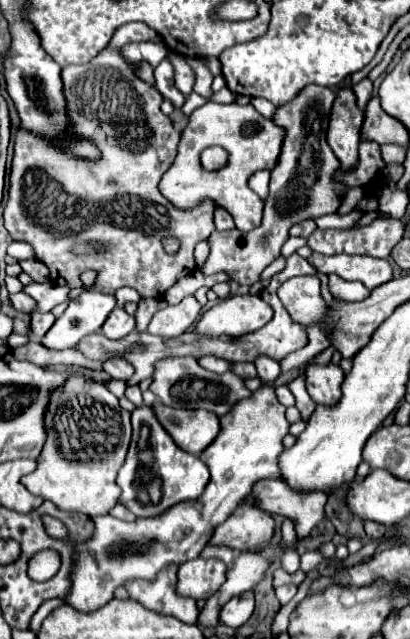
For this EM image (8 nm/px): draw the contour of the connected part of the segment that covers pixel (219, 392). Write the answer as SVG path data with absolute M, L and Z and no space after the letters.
M193 356L159 360L155 364L155 372L153 372L153 380L149 384L149 390L165 406L173 406L173 408L205 408L205 410L215 412L217 416L227 414L229 408L235 402L251 396L251 392L245 388L243 380L237 374L225 372L225 374L219 376L219 374L207 372L205 368L201 368L197 364L197 360Z

